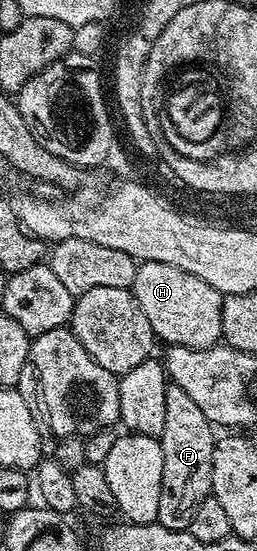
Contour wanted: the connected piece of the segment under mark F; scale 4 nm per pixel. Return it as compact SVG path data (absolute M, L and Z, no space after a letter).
M169 384L167 389L167 414L163 433L159 436L163 449L163 489L159 493L157 522L167 529L188 531L195 509L212 492L211 461L215 442L214 424L203 417L203 409L191 401L191 396L179 385Z

